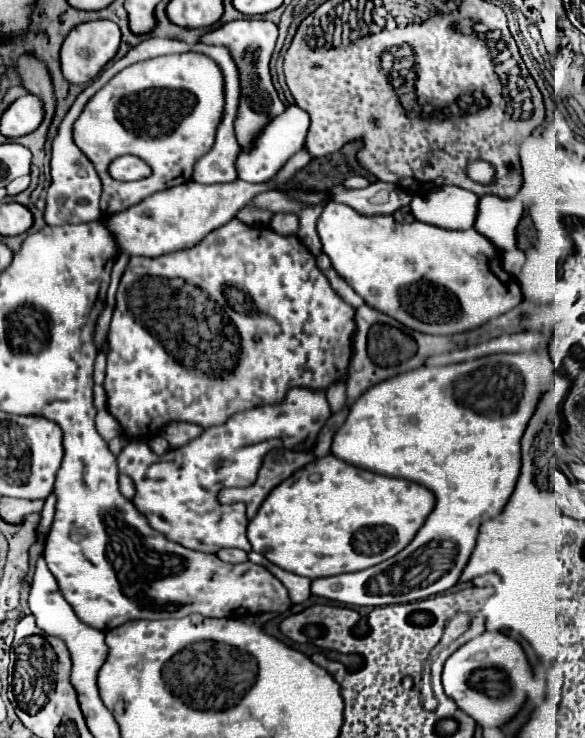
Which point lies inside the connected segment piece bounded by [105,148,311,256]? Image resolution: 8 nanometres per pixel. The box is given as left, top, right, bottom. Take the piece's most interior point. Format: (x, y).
(180, 216)

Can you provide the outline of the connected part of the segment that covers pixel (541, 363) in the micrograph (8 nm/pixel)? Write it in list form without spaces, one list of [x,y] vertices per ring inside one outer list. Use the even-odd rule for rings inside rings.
[[[547,350],[527,354],[493,354],[449,366],[421,366],[419,370],[399,374],[367,390],[367,394],[351,406],[345,424],[337,430],[331,454],[347,464],[371,472],[423,484],[435,494],[437,504],[417,536],[399,554],[367,570],[317,578],[311,582],[311,592],[349,606],[387,606],[415,602],[453,588],[475,548],[479,526],[501,514],[515,490],[521,468],[519,438],[523,436],[527,418],[531,418],[531,410],[535,410],[539,394],[549,390],[553,374],[555,368]]]

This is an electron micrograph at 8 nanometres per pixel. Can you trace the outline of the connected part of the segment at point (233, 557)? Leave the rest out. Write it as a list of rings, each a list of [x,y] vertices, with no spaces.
[[[223,548],[223,550],[217,552],[217,556],[223,562],[231,562],[231,564],[237,564],[237,562],[245,562],[247,560],[247,552],[241,550],[241,548]]]

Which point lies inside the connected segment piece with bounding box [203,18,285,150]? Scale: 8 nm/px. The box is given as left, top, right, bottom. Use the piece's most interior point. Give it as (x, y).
(251, 40)

